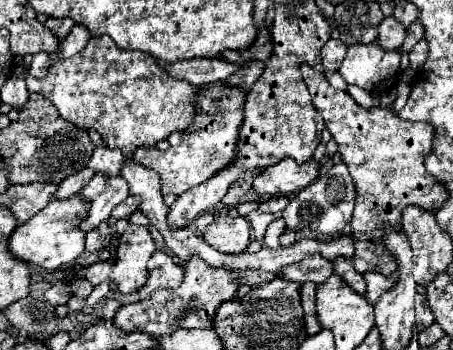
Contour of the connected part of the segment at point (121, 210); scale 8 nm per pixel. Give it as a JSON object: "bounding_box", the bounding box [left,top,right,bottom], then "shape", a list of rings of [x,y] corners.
{"bounding_box":[111,195,139,219],"shape":[[[129,195],[129,197],[127,197],[123,203],[119,203],[119,205],[113,209],[111,217],[113,217],[113,219],[123,219],[123,217],[127,219],[127,217],[129,217],[129,215],[131,215],[131,213],[137,209],[137,207],[139,207],[137,197],[131,197],[131,195]]]}

